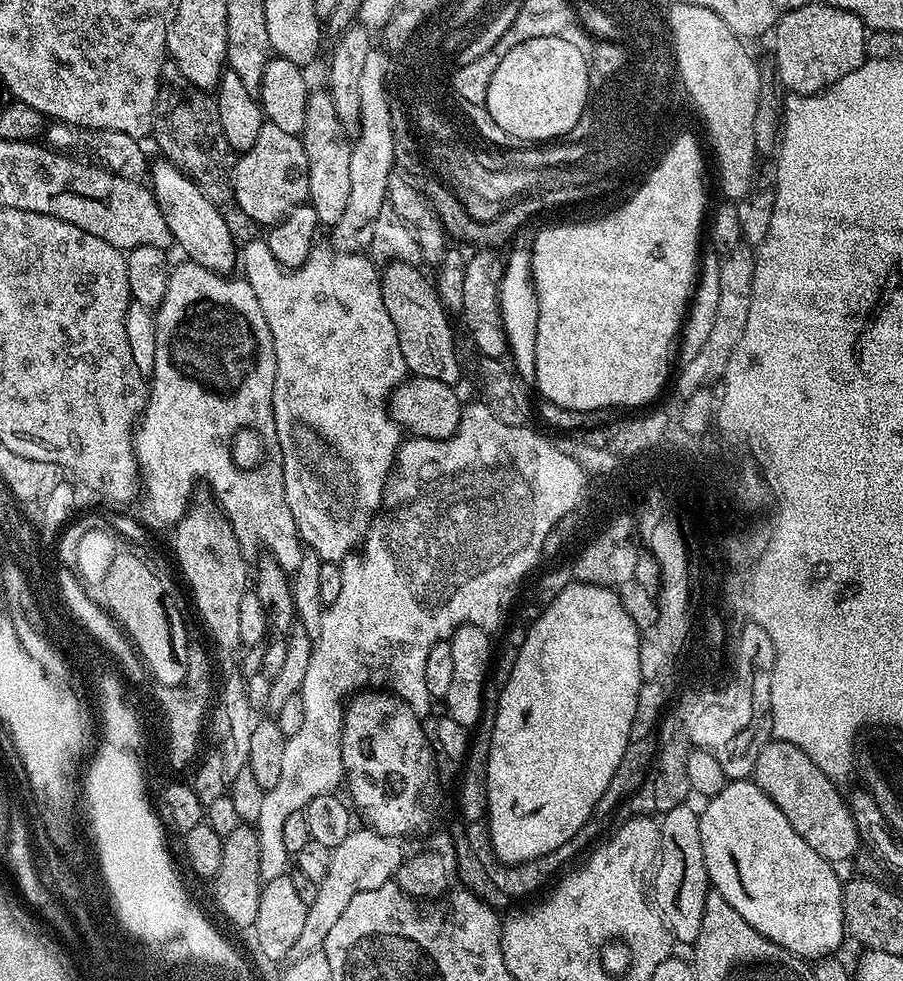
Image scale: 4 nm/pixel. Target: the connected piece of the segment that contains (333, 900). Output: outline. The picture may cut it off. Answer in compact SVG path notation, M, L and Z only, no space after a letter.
M364 826L353 829L341 843L333 849L329 865L329 872L318 884L318 895L313 905L308 906L305 925L298 934L298 940L289 952L291 959L304 957L308 953L319 951L325 942L331 927L338 922L338 917L346 910L355 893L378 889L389 883L396 875L404 853L397 837L378 836L375 831Z

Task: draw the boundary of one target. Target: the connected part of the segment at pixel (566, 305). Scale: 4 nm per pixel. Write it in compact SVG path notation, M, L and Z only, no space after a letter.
M682 134L676 147L670 148L668 160L664 160L665 165L661 165L658 169L660 172L652 175L652 180L648 180L648 188L644 188L644 192L640 192L640 196L636 196L636 200L632 200L632 204L628 204L628 208L621 211L619 215L613 217L613 220L604 220L604 224L589 225L588 228L563 228L560 222L553 223L552 228L541 227L537 231L534 238L532 252L532 279L535 281L537 300L538 300L538 332L537 332L537 362L536 362L536 378L534 388L541 392L544 400L554 402L558 406L566 406L570 410L613 410L612 408L636 408L639 404L648 404L660 391L664 388L664 383L668 380L668 363L674 360L674 349L678 344L678 337L682 332L682 325L685 323L686 313L689 311L690 301L694 295L694 285L698 280L698 258L696 255L700 252L700 240L702 244L702 229L706 224L706 216L704 220L704 156L700 153L700 144L692 134Z

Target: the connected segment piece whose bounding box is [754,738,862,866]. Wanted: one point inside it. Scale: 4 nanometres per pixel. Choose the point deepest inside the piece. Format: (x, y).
(820, 814)

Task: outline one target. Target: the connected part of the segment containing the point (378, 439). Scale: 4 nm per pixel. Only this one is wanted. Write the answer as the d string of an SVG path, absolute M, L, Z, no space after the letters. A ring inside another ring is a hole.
M257 238L249 240L242 248L242 268L248 285L254 290L258 298L258 306L262 306L262 314L266 314L266 322L270 326L270 334L274 342L274 358L276 359L276 373L274 374L274 394L272 395L272 409L278 442L282 450L284 463L284 493L286 506L290 506L290 514L294 518L294 526L298 530L301 541L311 551L315 552L324 562L340 562L349 555L352 548L363 541L370 525L373 523L372 515L382 504L382 497L386 492L389 475L396 462L396 454L402 443L402 428L389 416L389 396L393 389L399 387L409 375L406 358L402 358L402 346L398 346L398 334L394 330L394 322L390 322L390 314L386 314L386 302L382 302L380 289L380 272L375 268L373 261L367 255L359 256L356 250L337 250L335 247L313 247L310 258L302 262L297 268L281 268L280 264L270 252L267 239ZM350 450L356 450L356 474L352 470L352 460L346 456Z

